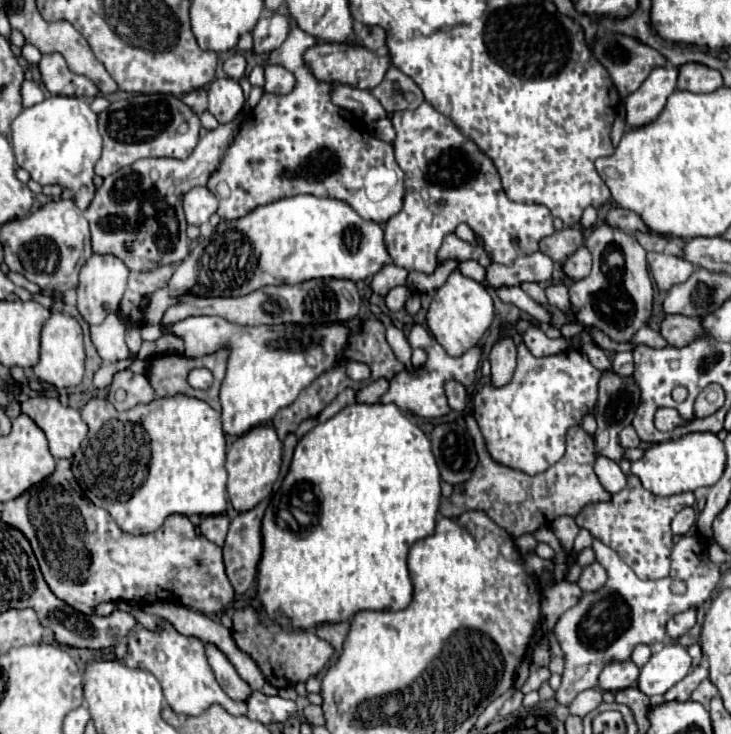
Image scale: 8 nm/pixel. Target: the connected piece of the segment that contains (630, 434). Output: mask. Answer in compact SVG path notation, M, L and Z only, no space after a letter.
M625 426L625 428L619 432L619 444L621 444L623 448L637 448L637 446L641 444L641 440L639 440L639 436L637 436L637 432L635 432L633 426Z

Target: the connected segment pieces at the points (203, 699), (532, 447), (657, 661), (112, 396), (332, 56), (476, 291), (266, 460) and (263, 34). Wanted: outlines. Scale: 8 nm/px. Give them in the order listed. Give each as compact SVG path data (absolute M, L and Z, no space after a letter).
M159 620L161 632L153 632L147 628L137 628L129 632L129 650L125 656L125 664L131 668L143 668L151 672L163 686L163 694L167 704L185 716L199 716L211 704L221 704L229 714L239 716L247 712L247 704L229 698L219 682L213 676L213 670L207 662L203 642L193 636L179 634L167 620Z
M519 344L517 348L517 370L513 374L513 380L503 388L483 386L473 404L475 404L475 420L481 428L481 434L487 442L487 450L499 464L511 466L515 470L523 470L527 474L539 474L545 472L549 466L553 466L565 452L565 434L571 426L581 424L587 414L593 414L597 404L597 382L601 378L601 370L597 370L587 356L577 350L569 348L565 352L535 358L525 344Z
M669 644L651 654L649 662L641 668L639 690L647 696L663 696L671 686L681 682L691 670L691 656L681 644Z
M129 368L119 370L109 384L107 400L117 410L129 410L139 402L151 402L151 398L155 398L155 392L147 378L143 374L133 374Z
M321 42L317 46L313 46L311 50L307 50L305 54L305 62L311 66L311 72L315 74L315 78L325 80L325 82L339 82L339 84L349 84L353 88L361 88L361 90L373 90L385 76L385 72L391 66L391 56L377 56L375 52L367 50L361 44L329 44L329 42Z
M455 268L449 274L449 280L433 294L433 302L427 312L427 326L449 356L461 356L481 340L481 336L491 326L493 316L495 316L493 298L489 290L483 284L475 282L473 278L463 276Z
M255 426L245 436L237 438L229 450L227 450L227 462L225 470L229 474L227 480L227 492L233 508L237 512L247 512L255 508L265 496L269 496L273 482L279 478L281 468L281 440L275 434L275 428L271 426Z
M267 14L259 18L255 30L253 30L253 52L255 54L271 54L277 50L291 28L291 20L285 14Z

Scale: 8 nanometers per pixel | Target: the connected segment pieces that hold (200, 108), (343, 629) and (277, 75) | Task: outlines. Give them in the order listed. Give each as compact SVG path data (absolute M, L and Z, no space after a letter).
M205 88L191 90L191 92L187 92L181 100L183 100L187 106L191 106L197 114L203 114L203 112L207 110L207 90L205 90Z
M337 622L337 624L323 624L323 626L317 626L315 628L315 634L323 640L327 640L335 652L341 652L343 648L343 642L345 642L345 636L347 636L347 630L349 630L349 622Z
M265 66L265 92L273 92L273 94L289 94L295 86L295 76L285 70L283 66Z

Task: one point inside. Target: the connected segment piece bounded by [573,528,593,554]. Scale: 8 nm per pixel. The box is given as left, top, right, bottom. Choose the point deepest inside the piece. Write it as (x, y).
(584, 538)

